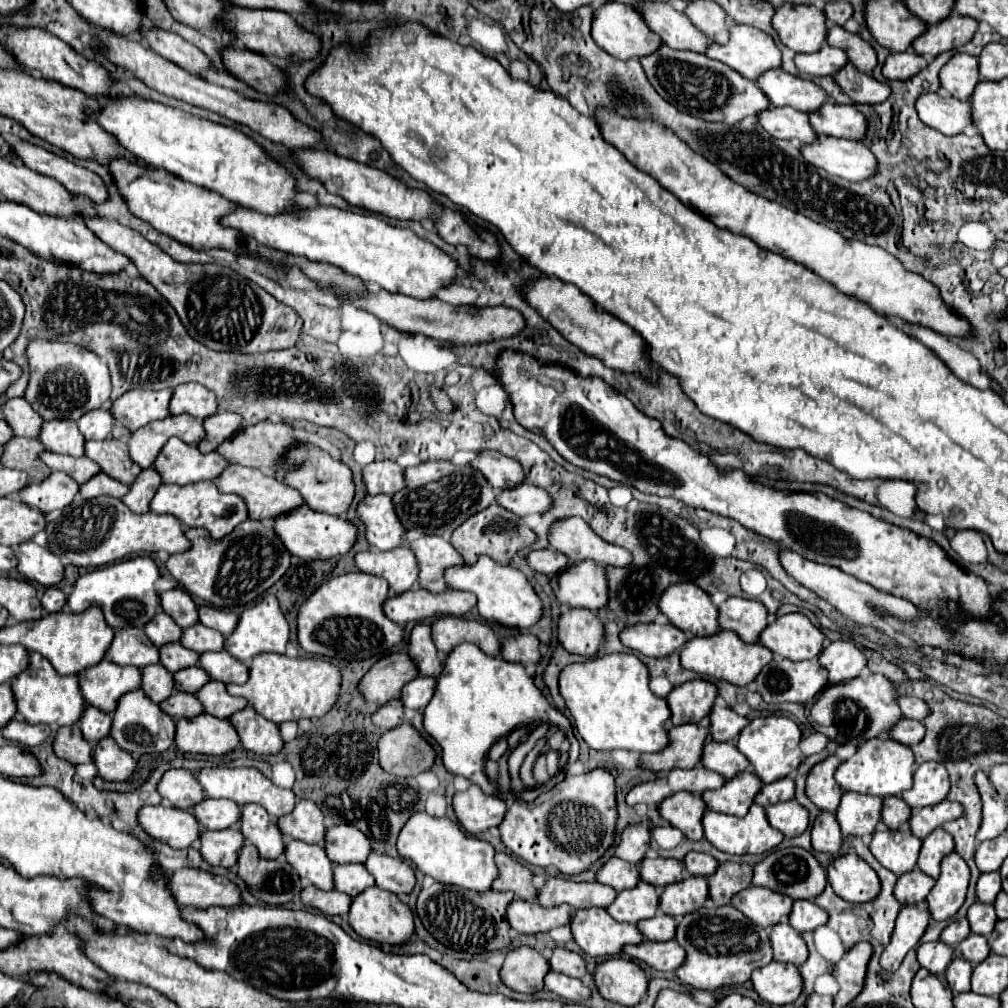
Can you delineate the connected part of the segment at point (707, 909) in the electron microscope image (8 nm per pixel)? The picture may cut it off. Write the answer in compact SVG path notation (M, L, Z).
M710 900L700 910L678 918L676 942L680 942L688 954L688 962L684 962L676 974L694 990L716 990L720 986L744 984L756 968L774 958L768 930L754 926L734 906L714 906Z

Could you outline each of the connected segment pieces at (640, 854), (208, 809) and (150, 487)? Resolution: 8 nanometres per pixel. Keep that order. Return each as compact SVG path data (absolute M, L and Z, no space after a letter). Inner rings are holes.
M628 826L622 834L620 844L616 844L616 856L632 862L632 864L640 864L646 858L646 852L650 848L650 828L648 826Z
M204 800L194 806L194 816L202 830L226 830L240 822L240 806L232 800Z
M154 468L142 470L140 478L136 478L136 482L130 486L130 492L122 498L122 502L136 514L146 514L150 512L150 500L156 494L156 490L160 488L162 478Z

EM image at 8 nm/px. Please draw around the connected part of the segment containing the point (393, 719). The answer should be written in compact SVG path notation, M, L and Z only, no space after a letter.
M392 700L386 706L378 708L372 716L372 722L380 730L392 730L394 726L400 726L404 722L404 704L400 700Z

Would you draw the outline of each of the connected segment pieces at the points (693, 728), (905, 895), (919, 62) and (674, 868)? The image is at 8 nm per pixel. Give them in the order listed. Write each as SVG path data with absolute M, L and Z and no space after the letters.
M700 724L670 728L672 746L660 754L642 754L644 768L652 772L670 772L674 768L694 768L702 760L704 744L710 738L710 728Z
M916 868L912 870L912 874L902 874L898 878L894 894L902 904L920 904L926 900L934 884L936 884L934 878Z
M906 50L906 52L890 54L882 72L890 80L910 80L926 66L928 66L928 60L924 56L916 54L914 50Z
M646 858L640 868L640 876L644 882L664 888L668 884L684 880L684 862L672 858Z

